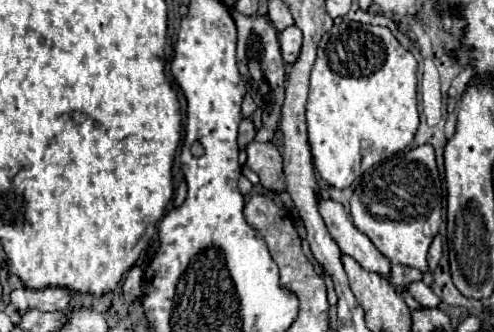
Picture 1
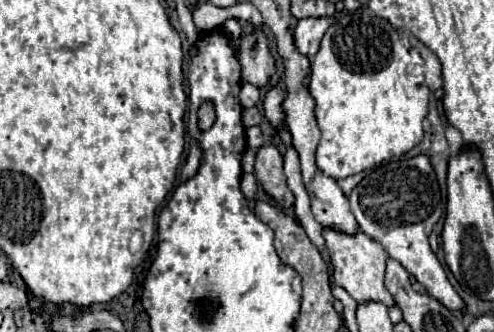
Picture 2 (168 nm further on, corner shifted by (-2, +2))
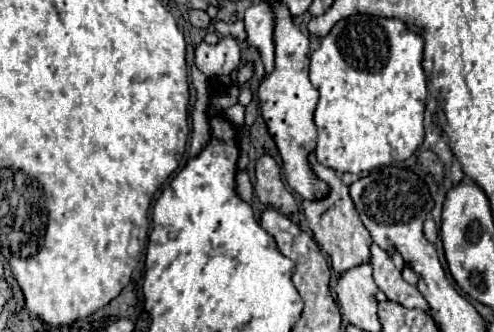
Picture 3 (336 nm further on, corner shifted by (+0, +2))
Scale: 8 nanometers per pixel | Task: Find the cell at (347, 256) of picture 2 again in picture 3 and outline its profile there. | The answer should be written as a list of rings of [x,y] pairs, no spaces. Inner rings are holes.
[[[313,154],[309,156],[309,160],[311,160],[311,166],[313,166],[315,174],[329,184],[331,192],[329,192],[329,196],[325,200],[315,200],[315,202],[305,200],[303,202],[305,216],[307,216],[307,222],[309,222],[309,228],[311,228],[313,236],[315,236],[315,242],[321,246],[321,250],[325,250],[325,254],[329,254],[331,268],[333,268],[335,276],[341,276],[343,272],[347,272],[347,270],[351,270],[355,266],[371,262],[369,246],[373,244],[373,240],[371,240],[369,232],[365,230],[365,226],[361,224],[361,218],[357,216],[357,210],[353,208],[349,188],[341,182],[341,178],[331,168],[325,168],[325,166],[317,164]]]

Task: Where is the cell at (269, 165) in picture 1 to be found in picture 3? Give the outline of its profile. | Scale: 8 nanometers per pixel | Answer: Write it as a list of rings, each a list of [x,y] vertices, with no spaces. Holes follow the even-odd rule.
[[[265,154],[257,160],[255,166],[255,194],[259,200],[267,206],[277,208],[281,214],[289,216],[291,212],[297,212],[297,202],[289,190],[285,190],[285,184],[281,180],[281,170],[277,162]]]

